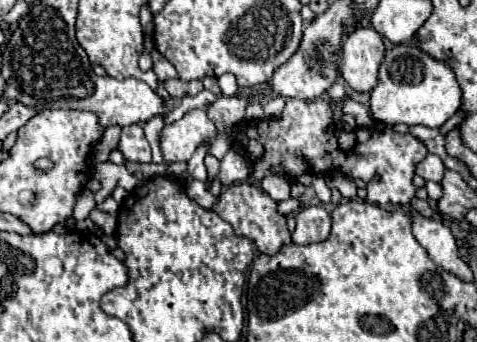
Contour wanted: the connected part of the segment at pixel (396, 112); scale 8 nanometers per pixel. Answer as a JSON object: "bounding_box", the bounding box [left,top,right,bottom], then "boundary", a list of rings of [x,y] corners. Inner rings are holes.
{"bounding_box":[371,44,461,128],"boundary":[[[397,44],[391,52],[385,54],[379,66],[379,84],[371,90],[371,114],[383,124],[407,124],[407,126],[427,126],[441,128],[459,108],[461,108],[461,88],[457,76],[449,64],[443,60],[433,60],[429,54],[421,52],[415,44]]]}

